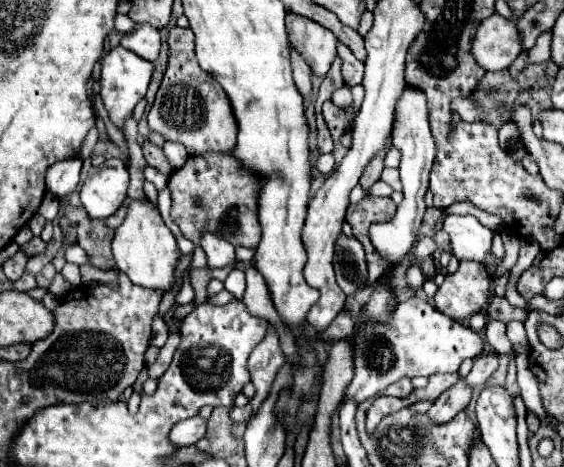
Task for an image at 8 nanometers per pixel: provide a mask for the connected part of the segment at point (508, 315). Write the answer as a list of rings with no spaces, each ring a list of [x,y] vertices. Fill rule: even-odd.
[[[493,299],[487,307],[487,313],[489,313],[489,319],[499,319],[503,323],[525,321],[525,311],[523,309],[517,309],[517,307],[511,307],[511,305],[493,305]]]

